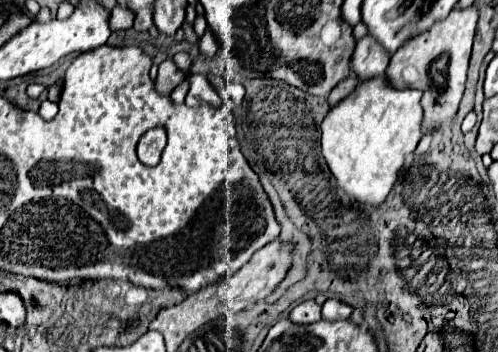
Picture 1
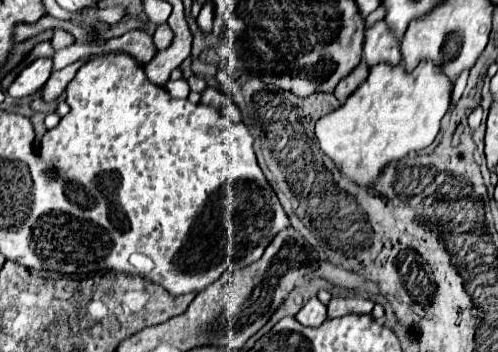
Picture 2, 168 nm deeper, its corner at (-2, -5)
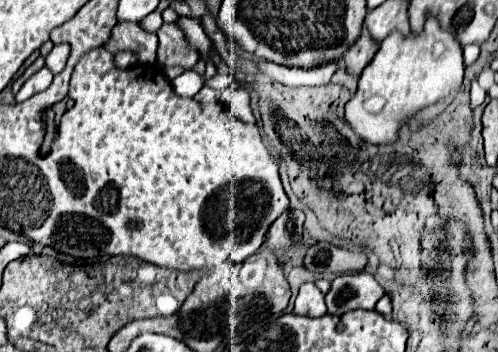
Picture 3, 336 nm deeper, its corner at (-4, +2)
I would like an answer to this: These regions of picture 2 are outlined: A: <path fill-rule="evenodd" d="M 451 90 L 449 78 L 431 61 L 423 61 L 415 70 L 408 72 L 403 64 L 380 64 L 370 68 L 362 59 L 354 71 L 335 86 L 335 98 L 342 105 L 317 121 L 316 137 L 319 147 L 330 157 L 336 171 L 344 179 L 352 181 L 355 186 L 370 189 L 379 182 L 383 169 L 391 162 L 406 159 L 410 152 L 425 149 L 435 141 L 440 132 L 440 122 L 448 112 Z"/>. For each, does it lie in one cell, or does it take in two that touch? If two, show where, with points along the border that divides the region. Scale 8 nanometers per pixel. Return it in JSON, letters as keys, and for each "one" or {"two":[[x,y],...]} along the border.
{"A":{"two":[[370,68],[368,75],[344,103]]}}

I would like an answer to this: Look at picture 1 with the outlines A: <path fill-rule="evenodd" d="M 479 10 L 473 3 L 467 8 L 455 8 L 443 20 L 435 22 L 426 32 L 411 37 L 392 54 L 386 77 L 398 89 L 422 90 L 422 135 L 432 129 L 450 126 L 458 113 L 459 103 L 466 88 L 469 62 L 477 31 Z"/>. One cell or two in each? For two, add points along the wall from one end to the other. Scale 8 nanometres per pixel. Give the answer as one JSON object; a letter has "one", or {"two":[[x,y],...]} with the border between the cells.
{"A":"one"}

